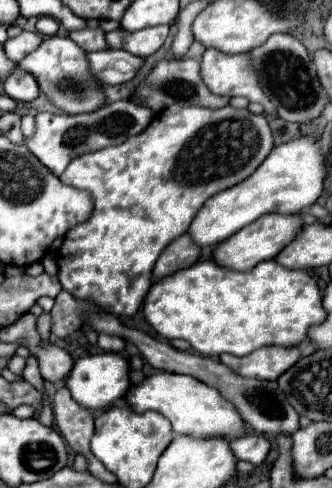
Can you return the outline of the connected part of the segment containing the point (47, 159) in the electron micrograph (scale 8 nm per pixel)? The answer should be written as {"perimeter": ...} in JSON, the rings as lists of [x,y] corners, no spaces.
{"perimeter":[[[119,100],[113,104],[105,104],[97,112],[89,114],[51,114],[51,112],[41,112],[35,116],[35,134],[25,140],[25,146],[57,176],[61,176],[67,168],[67,164],[73,158],[79,158],[89,152],[97,152],[101,148],[109,146],[119,146],[131,136],[137,136],[151,124],[153,112],[145,106],[137,106],[131,100]]]}

